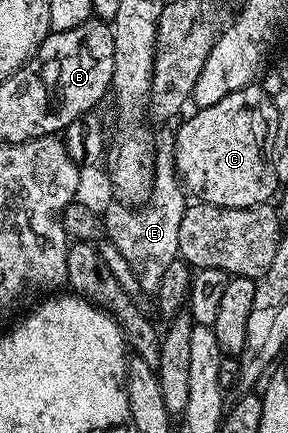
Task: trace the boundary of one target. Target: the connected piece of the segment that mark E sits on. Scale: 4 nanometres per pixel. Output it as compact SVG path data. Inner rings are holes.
M171 133L159 135L155 143L156 175L152 181L152 190L148 200L139 208L123 204L115 204L108 211L103 211L103 223L106 238L117 246L118 252L126 258L134 276L138 278L143 293L155 295L166 267L178 257L178 228L182 225L182 216L186 209L186 191L180 185L176 173L176 155L174 153L174 138Z

